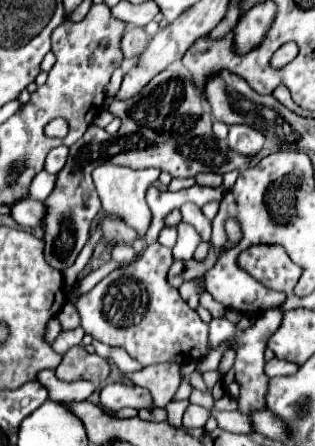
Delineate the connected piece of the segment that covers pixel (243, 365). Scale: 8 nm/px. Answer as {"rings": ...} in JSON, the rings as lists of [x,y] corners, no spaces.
{"rings":[[[268,310],[268,312],[264,312],[264,314],[260,314],[248,328],[238,328],[238,324],[232,324],[230,320],[226,320],[226,318],[212,318],[212,322],[208,324],[208,336],[209,336],[209,345],[210,350],[214,350],[219,346],[223,341],[232,338],[234,342],[232,342],[232,350],[236,352],[236,360],[234,360],[234,378],[232,378],[232,382],[228,382],[228,384],[232,384],[232,386],[224,386],[226,390],[228,390],[228,394],[240,404],[240,412],[244,412],[244,414],[248,414],[250,410],[254,410],[254,408],[262,408],[262,406],[266,406],[266,402],[264,402],[264,396],[266,396],[266,388],[268,388],[268,376],[264,374],[264,350],[266,350],[266,340],[272,336],[272,332],[280,326],[280,318],[282,318],[282,310]]]}

